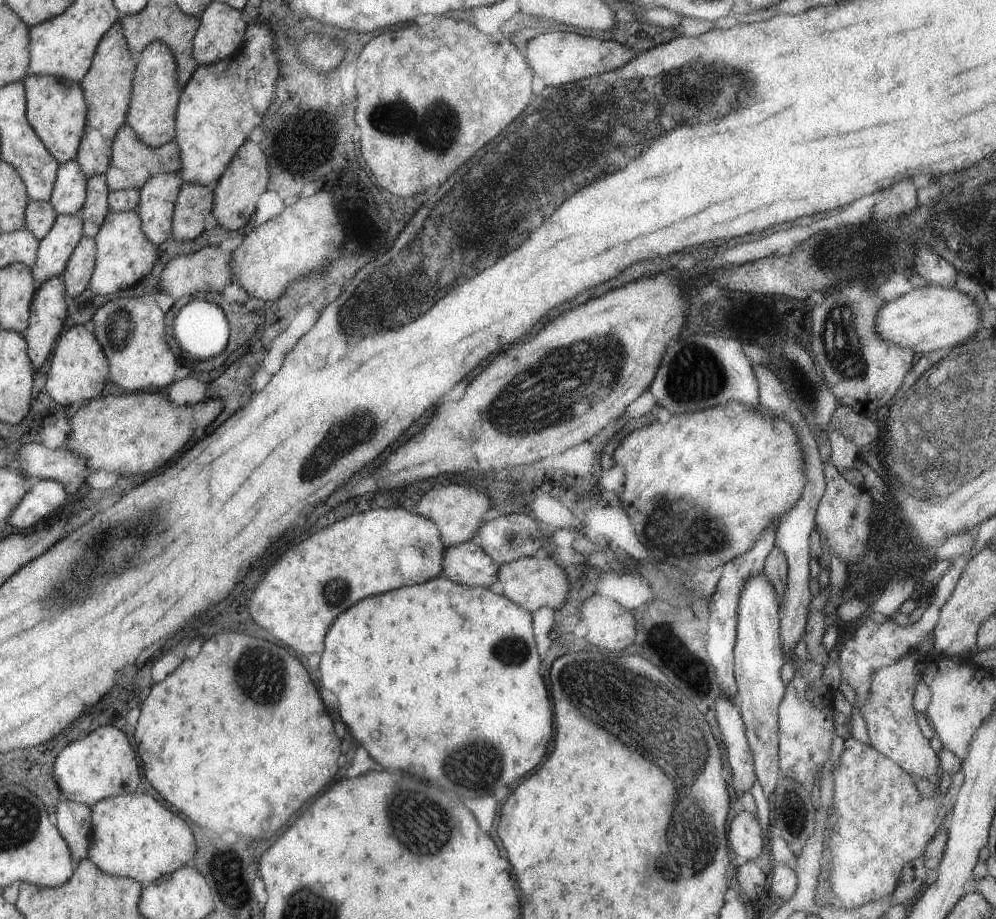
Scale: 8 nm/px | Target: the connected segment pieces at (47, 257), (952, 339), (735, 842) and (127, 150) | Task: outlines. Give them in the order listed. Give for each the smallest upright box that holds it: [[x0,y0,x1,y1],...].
[[31,215,83,284],[876,284,980,357],[727,809,765,861],[105,123,182,191]]

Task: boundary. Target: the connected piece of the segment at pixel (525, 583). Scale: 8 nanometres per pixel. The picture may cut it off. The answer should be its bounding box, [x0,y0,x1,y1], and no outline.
[498,556,571,613]

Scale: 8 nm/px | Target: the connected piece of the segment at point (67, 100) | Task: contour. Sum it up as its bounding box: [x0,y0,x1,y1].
[22,75,87,165]

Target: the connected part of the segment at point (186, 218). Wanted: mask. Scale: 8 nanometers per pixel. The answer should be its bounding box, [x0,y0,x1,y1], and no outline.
[172,182,213,241]

